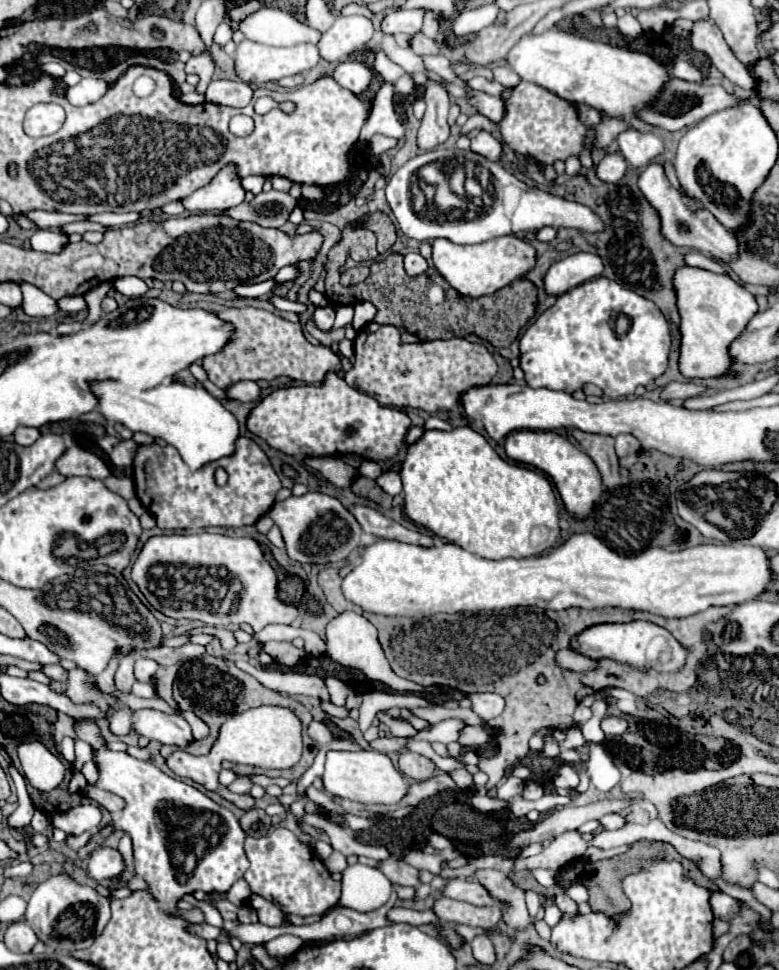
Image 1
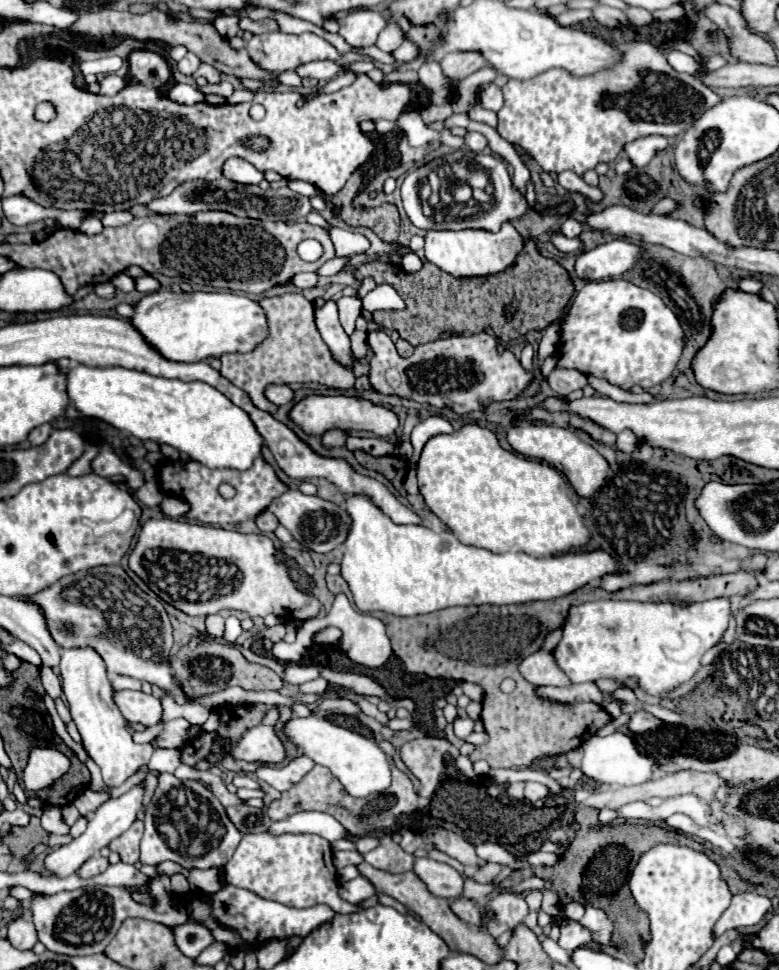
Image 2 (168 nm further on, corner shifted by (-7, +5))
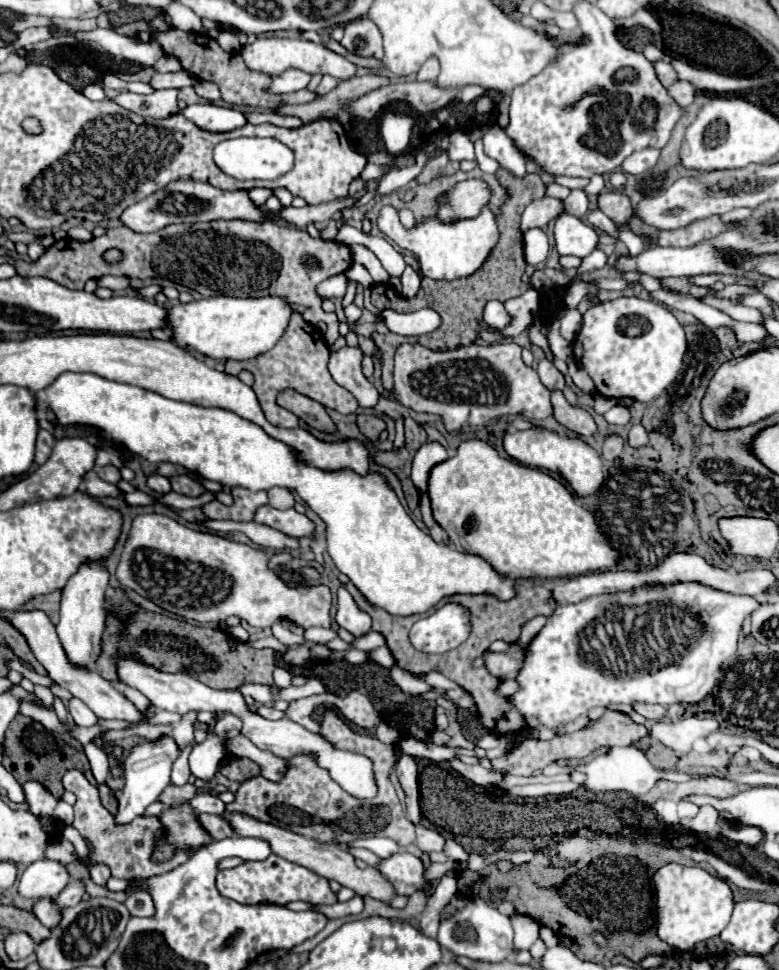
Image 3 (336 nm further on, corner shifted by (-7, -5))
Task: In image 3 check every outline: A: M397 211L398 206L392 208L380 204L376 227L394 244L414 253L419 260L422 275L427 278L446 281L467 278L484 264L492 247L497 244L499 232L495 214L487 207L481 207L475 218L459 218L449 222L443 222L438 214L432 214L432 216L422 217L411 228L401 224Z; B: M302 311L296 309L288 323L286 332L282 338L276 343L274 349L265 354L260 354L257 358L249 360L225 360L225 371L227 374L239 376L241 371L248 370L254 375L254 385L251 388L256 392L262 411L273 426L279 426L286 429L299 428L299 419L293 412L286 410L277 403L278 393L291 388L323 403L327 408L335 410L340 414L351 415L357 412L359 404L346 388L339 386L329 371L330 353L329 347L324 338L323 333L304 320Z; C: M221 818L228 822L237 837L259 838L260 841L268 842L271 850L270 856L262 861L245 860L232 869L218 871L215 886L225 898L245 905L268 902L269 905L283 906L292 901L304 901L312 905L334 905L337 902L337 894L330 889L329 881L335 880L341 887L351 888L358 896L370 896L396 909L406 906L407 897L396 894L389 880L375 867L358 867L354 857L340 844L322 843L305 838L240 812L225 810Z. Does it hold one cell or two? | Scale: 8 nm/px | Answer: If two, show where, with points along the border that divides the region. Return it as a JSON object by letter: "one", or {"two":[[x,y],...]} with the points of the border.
{"A":"one","B":"one","C":{"two":[[271,853],[301,865],[328,881]]}}

